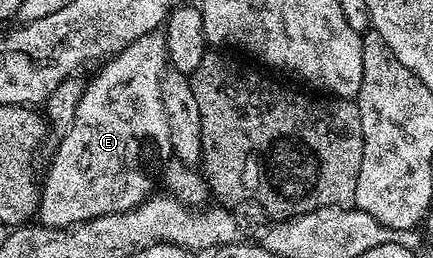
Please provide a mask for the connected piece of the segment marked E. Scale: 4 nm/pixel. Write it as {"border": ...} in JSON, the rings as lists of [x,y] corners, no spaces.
{"border":[[[162,33],[141,35],[106,61],[95,79],[84,85],[73,124],[58,139],[59,155],[51,162],[47,183],[44,181],[41,186],[37,218],[42,225],[70,228],[97,216],[134,210],[152,193],[151,178],[139,157],[143,154],[143,141],[146,138],[163,140],[167,137],[165,104],[161,104],[161,80],[166,55],[167,39]]]}

